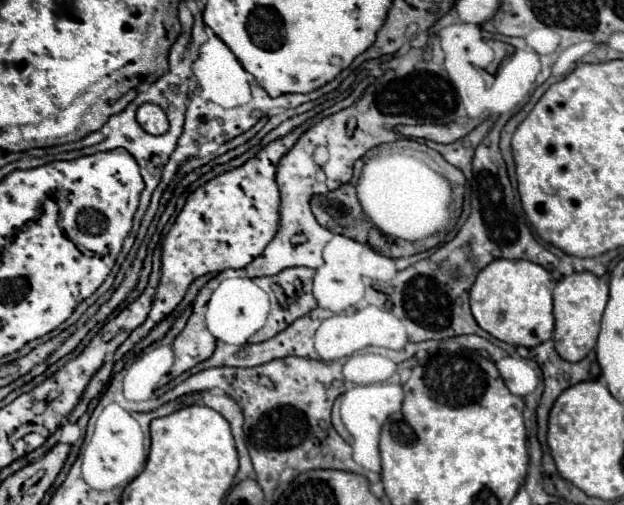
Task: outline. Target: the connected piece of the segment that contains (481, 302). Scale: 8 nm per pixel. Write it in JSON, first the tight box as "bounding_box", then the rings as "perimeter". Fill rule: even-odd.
{"bounding_box":[470,260,556,348],"perimeter":[[[494,260],[488,264],[476,278],[472,290],[470,290],[470,308],[472,316],[476,318],[478,326],[492,334],[494,338],[514,344],[514,346],[526,346],[534,348],[542,342],[546,342],[554,332],[554,288],[556,282],[551,275],[540,266],[530,260]]]}

